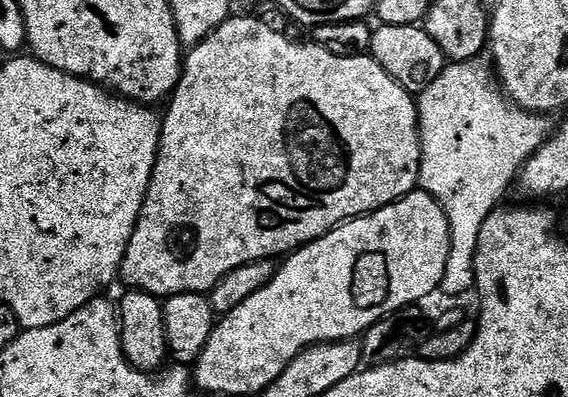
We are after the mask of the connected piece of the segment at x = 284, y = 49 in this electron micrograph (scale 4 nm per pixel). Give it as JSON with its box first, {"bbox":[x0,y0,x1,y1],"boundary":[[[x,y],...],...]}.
{"bbox":[119,16,420,299],"boundary":[[[229,16],[227,21],[223,21],[220,26],[212,31],[208,37],[202,39],[196,45],[191,46],[187,50],[186,56],[182,61],[180,71],[180,82],[176,84],[175,89],[170,94],[170,100],[167,102],[168,110],[163,110],[162,124],[160,126],[160,146],[158,147],[158,155],[154,163],[154,171],[150,175],[150,183],[148,190],[144,196],[142,203],[142,211],[136,220],[134,227],[134,235],[130,235],[128,246],[126,247],[126,255],[120,264],[119,276],[124,277],[124,281],[128,284],[127,288],[132,291],[148,293],[152,297],[167,299],[178,295],[179,293],[202,293],[211,294],[213,287],[221,281],[226,275],[230,275],[230,271],[234,271],[238,267],[242,267],[246,263],[254,263],[255,261],[266,261],[269,259],[280,259],[296,250],[309,245],[312,241],[317,241],[319,237],[325,235],[335,229],[337,225],[344,224],[345,221],[352,220],[353,217],[365,217],[368,213],[373,213],[376,209],[381,209],[387,205],[393,205],[395,201],[401,201],[408,193],[413,192],[420,183],[420,141],[419,141],[419,122],[418,122],[418,105],[414,100],[413,94],[409,93],[400,82],[394,80],[382,66],[374,60],[370,55],[361,55],[359,57],[343,57],[337,53],[332,53],[329,49],[323,49],[322,46],[304,41],[291,41],[284,33],[279,33],[276,29],[271,29],[264,21],[259,21],[256,17],[236,17]]]}

